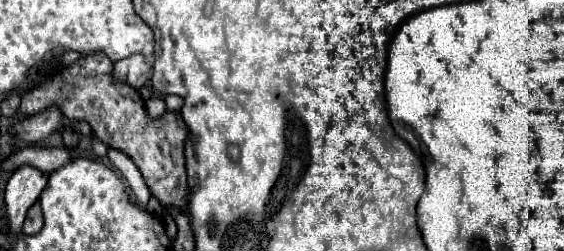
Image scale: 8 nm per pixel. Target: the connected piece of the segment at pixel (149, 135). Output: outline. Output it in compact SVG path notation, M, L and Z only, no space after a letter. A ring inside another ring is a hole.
M105 53L79 57L75 63L45 79L21 99L21 111L27 117L55 105L67 119L87 121L99 141L125 153L139 167L151 195L157 197L163 207L175 207L187 213L189 189L183 149L189 131L179 111L165 111L161 117L151 119L139 91L113 77L113 63Z

